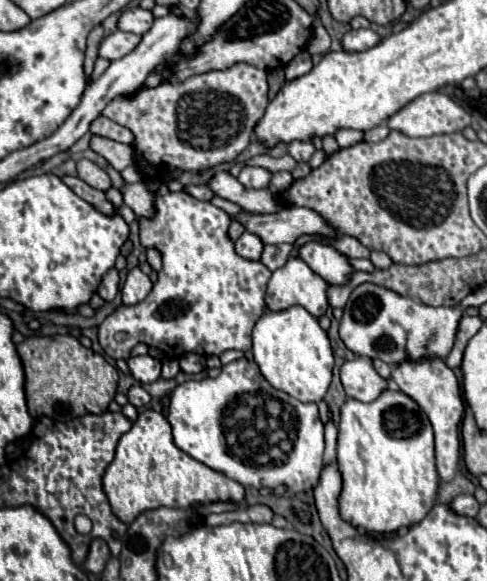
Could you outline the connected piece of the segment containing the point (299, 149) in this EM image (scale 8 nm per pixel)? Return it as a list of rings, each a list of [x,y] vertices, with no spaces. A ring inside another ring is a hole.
[[[305,141],[305,143],[289,143],[289,155],[295,161],[309,161],[313,151],[315,151],[315,147],[309,141]]]

